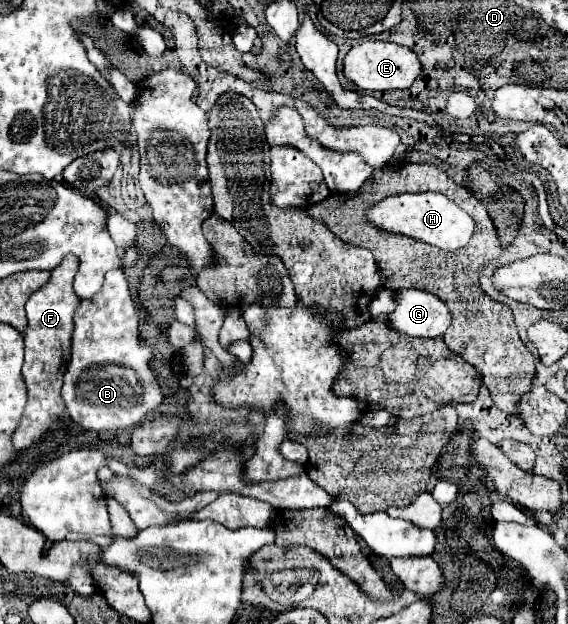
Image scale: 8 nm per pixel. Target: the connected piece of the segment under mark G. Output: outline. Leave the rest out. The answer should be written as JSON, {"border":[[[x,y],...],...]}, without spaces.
{"border":[[[398,289],[398,307],[388,315],[388,323],[410,337],[440,337],[452,315],[440,297],[422,289]]]}

